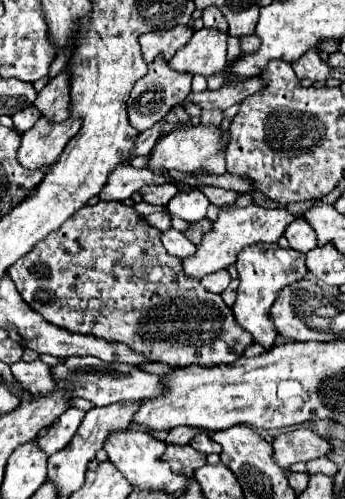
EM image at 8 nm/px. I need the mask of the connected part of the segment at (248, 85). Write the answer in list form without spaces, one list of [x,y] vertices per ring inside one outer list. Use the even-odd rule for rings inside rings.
[[[253,78],[253,80],[245,80],[245,84],[233,84],[233,88],[229,88],[229,84],[225,84],[223,88],[211,92],[205,90],[201,94],[191,92],[189,98],[179,104],[179,106],[187,106],[187,104],[197,104],[199,108],[209,108],[209,110],[227,110],[233,104],[241,104],[247,96],[253,96],[257,92],[261,92],[265,88],[265,80],[261,78]]]

